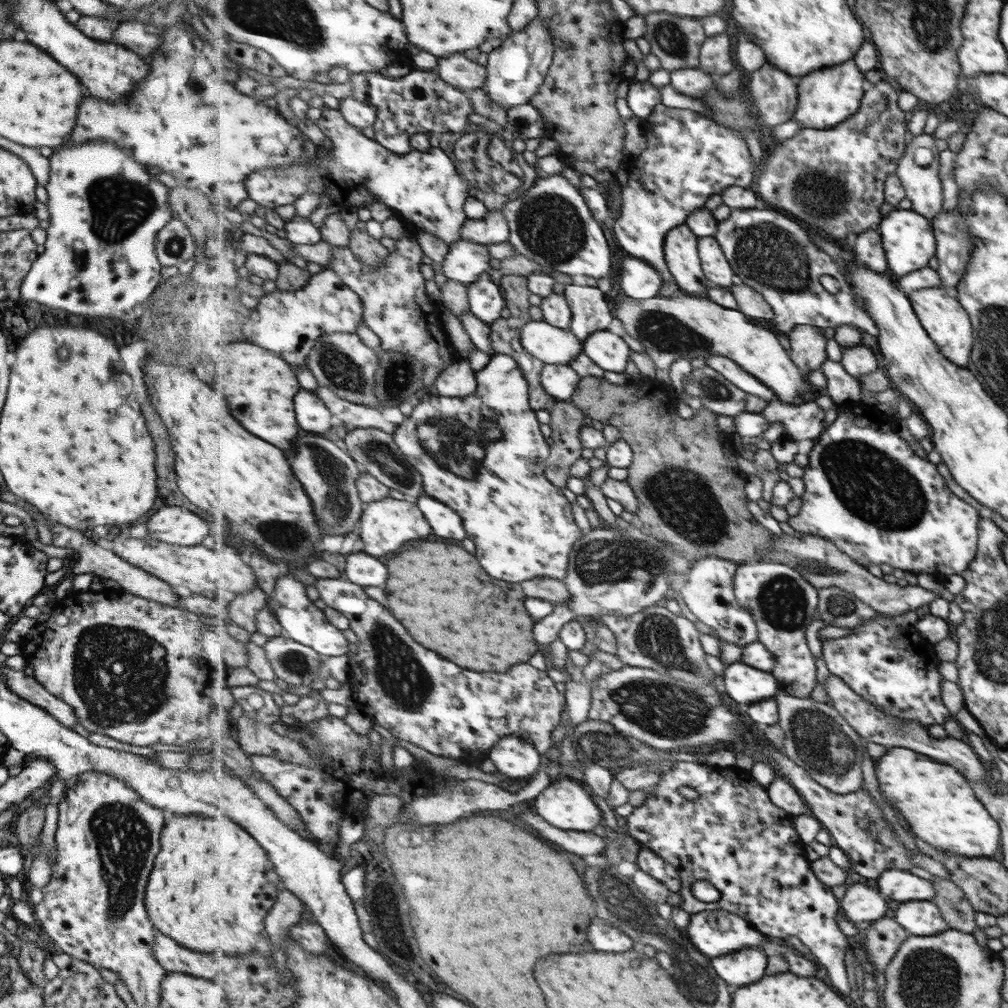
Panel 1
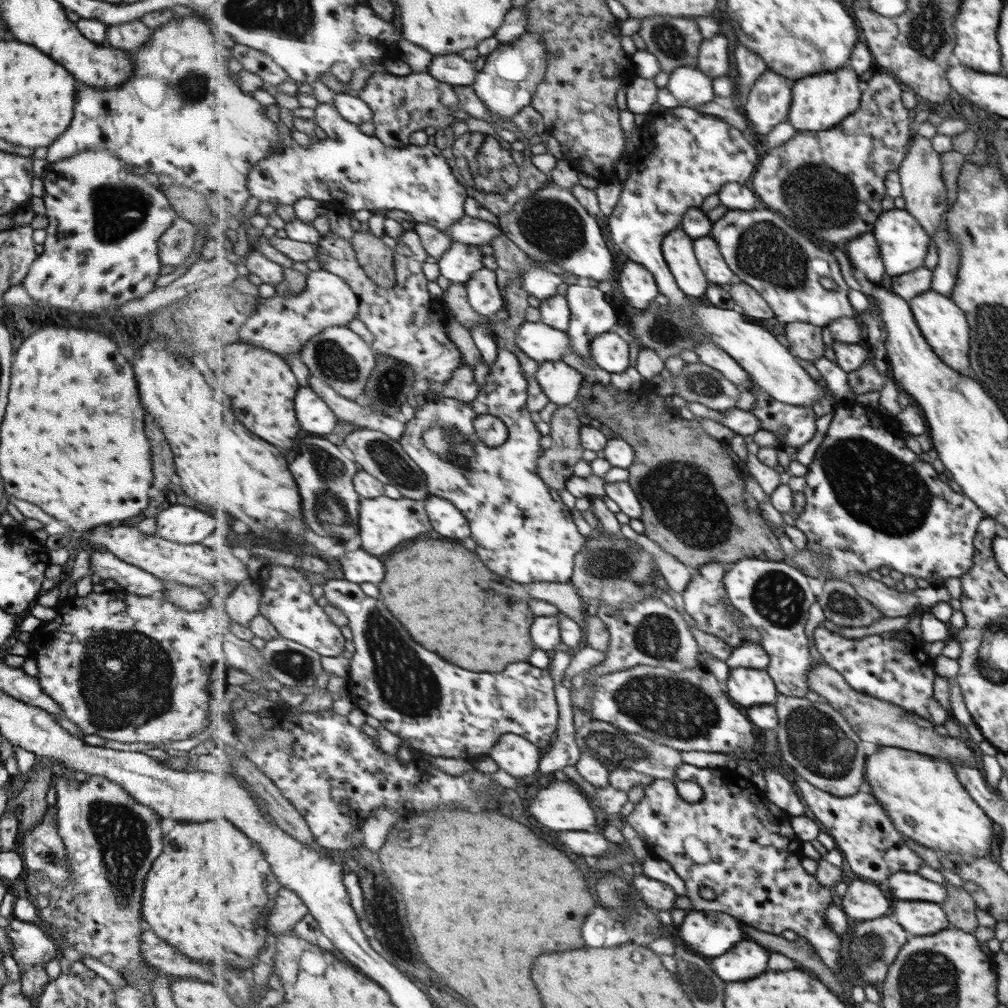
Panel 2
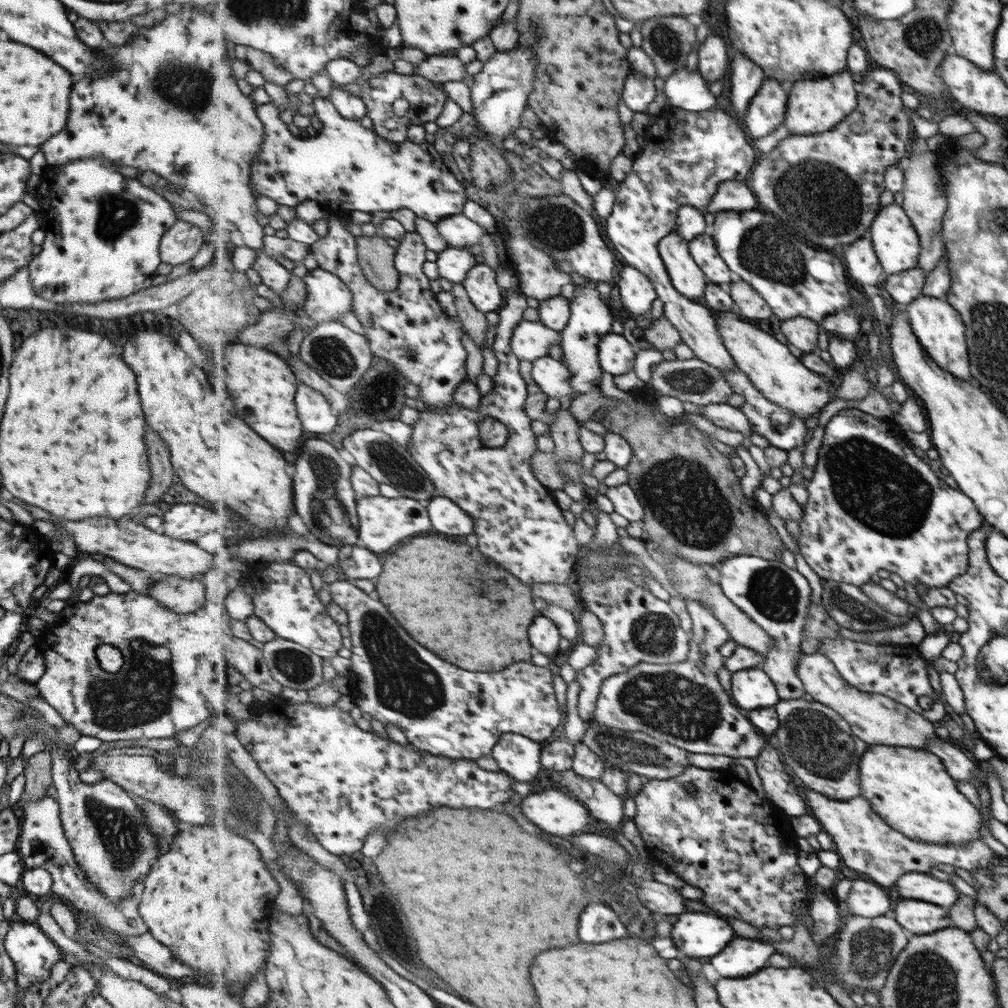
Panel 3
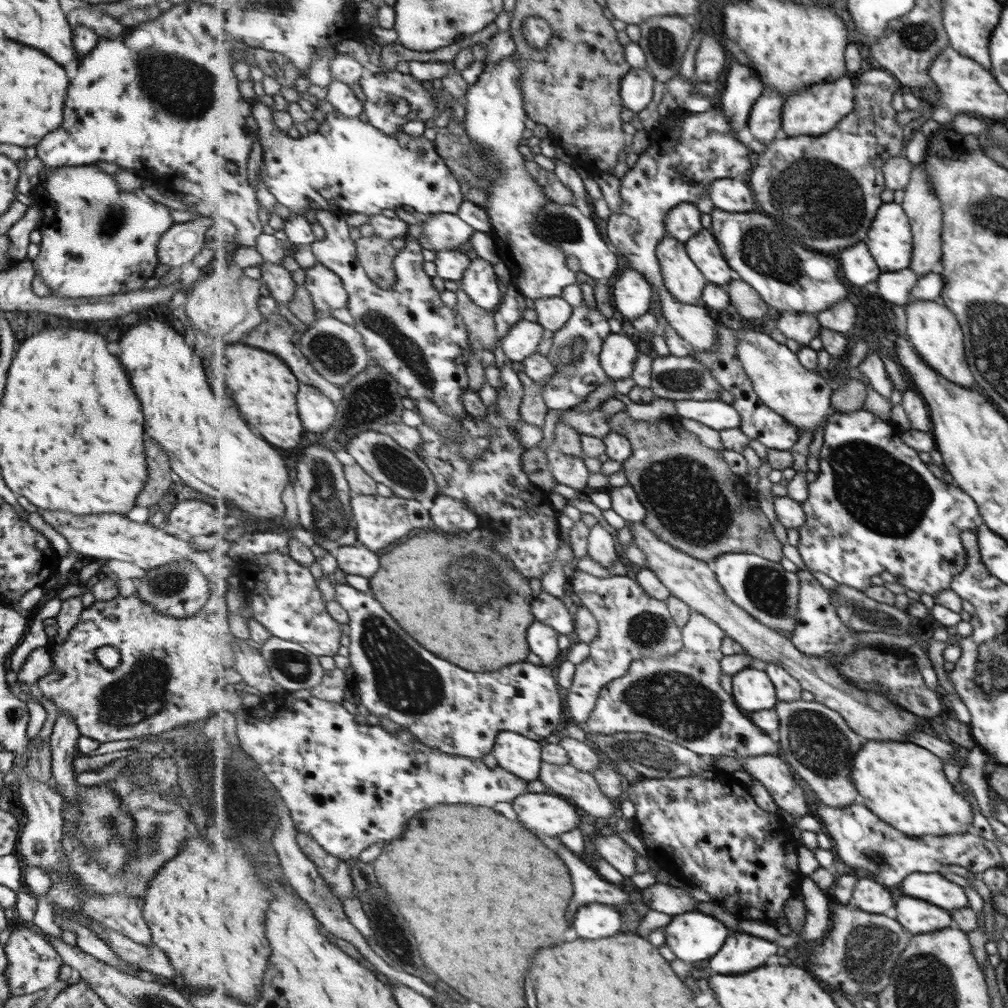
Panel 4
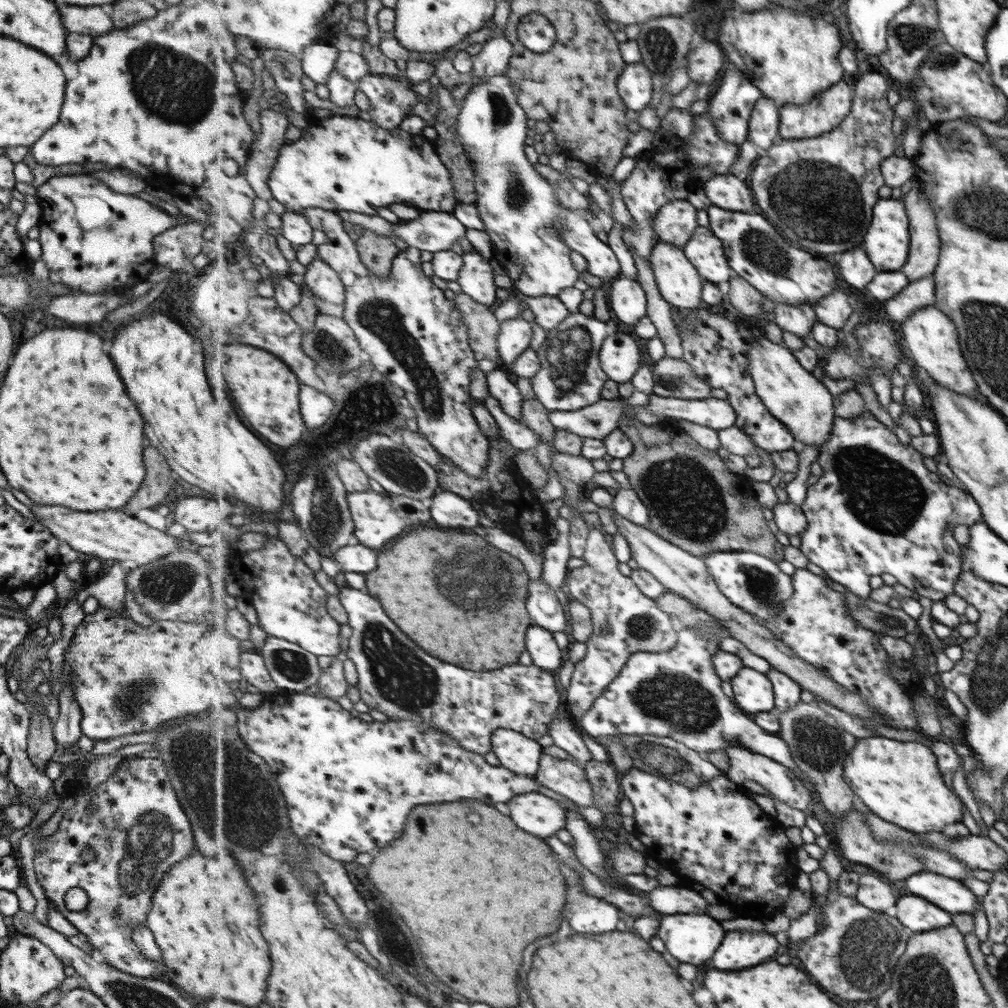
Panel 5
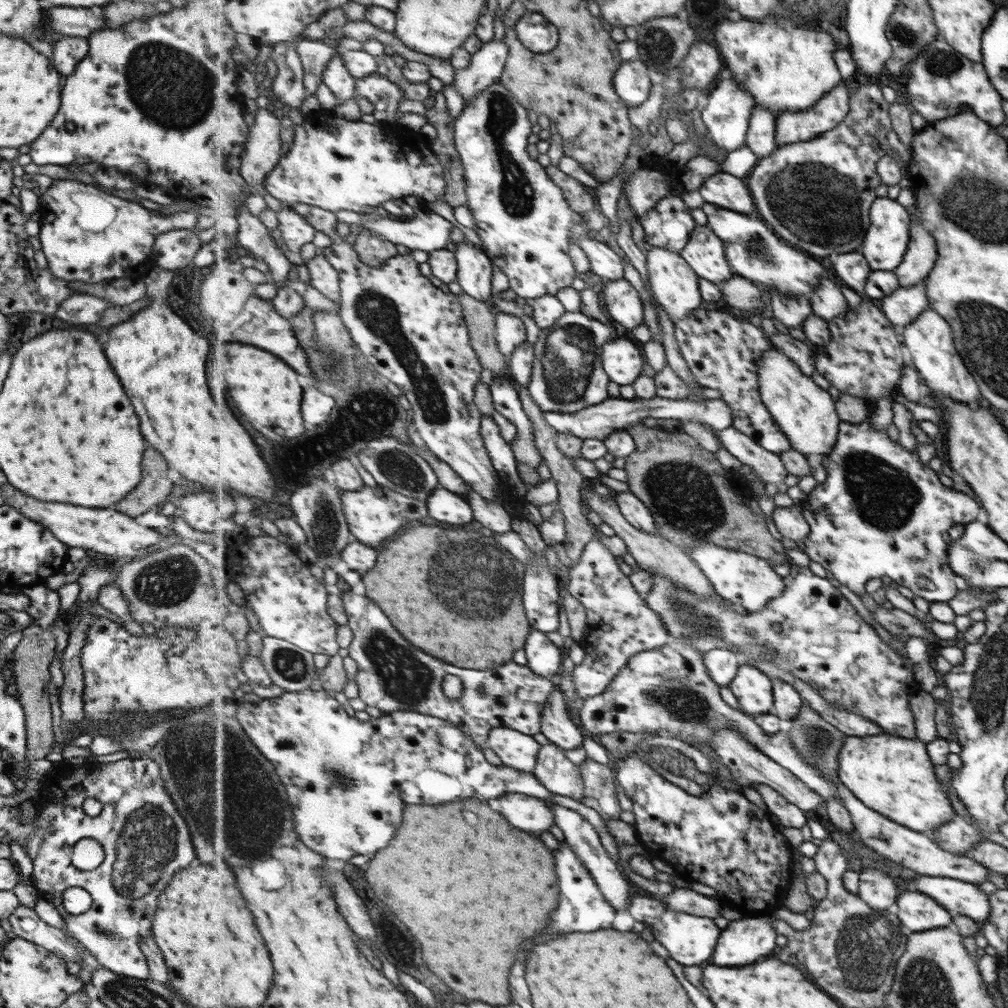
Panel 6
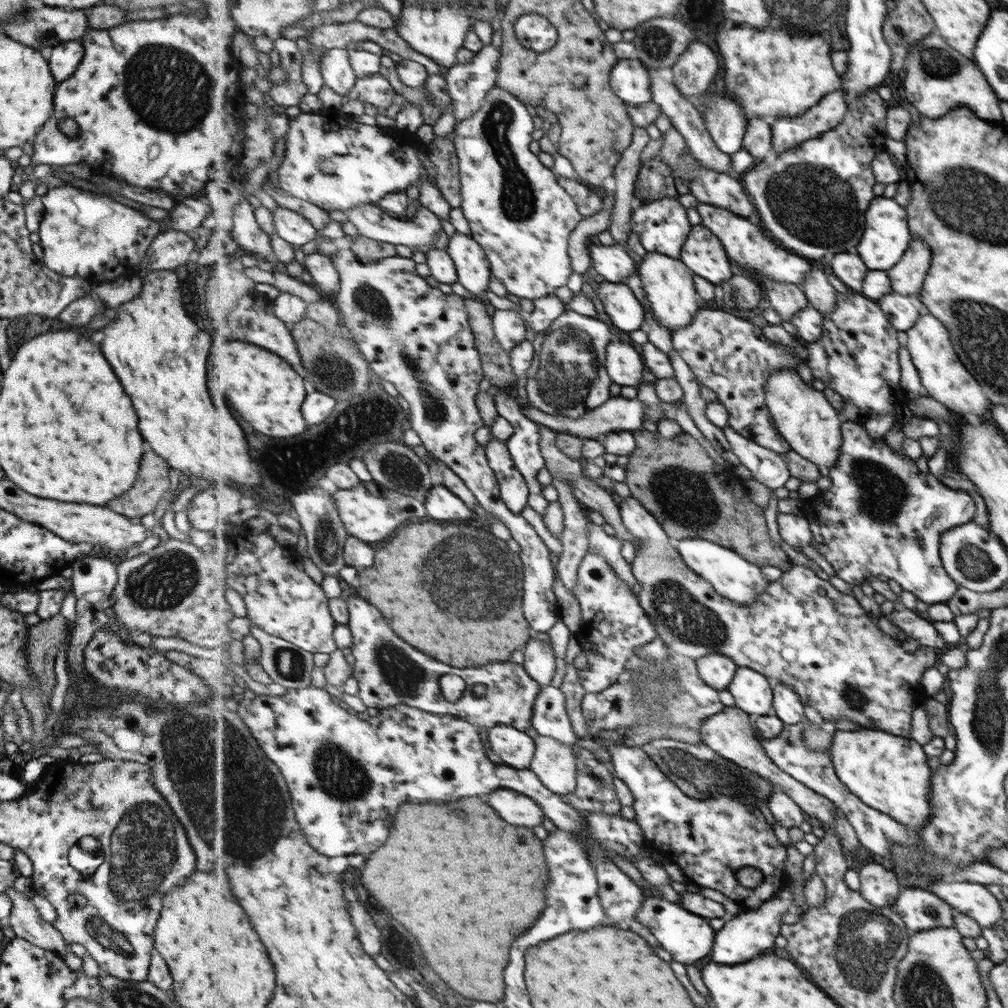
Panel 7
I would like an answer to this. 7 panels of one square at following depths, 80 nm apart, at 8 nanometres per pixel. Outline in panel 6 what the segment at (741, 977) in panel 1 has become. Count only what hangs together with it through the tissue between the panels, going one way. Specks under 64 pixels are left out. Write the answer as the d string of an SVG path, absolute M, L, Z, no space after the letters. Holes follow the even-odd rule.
M763 914L745 915L731 928L722 930L719 946L715 950L713 964L745 966L757 963L759 958L769 956L777 948L777 934L773 916Z

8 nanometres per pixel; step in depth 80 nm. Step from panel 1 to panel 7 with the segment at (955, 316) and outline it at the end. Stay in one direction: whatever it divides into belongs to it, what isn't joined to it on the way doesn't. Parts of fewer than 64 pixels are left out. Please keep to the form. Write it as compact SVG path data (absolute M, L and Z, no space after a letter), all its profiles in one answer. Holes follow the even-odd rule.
M922 311L913 326L903 334L905 335L904 346L908 350L910 361L917 369L920 383L927 390L928 396L946 406L954 418L955 412L957 416L971 420L986 417L989 402L983 396L979 384L959 362L943 324L937 318L933 318L931 313Z

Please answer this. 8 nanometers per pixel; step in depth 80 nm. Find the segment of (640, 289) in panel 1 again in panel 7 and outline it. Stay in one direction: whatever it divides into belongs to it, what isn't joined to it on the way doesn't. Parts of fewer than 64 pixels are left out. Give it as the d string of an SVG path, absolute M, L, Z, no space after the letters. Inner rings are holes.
M603 281L597 286L597 301L619 330L629 333L645 328L646 308L628 283Z

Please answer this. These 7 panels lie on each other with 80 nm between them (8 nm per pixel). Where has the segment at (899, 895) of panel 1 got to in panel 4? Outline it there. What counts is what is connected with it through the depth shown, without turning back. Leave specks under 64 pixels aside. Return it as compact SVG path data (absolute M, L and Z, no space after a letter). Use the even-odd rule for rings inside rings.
M940 872L908 874L897 888L901 888L905 896L919 896L947 911L968 906L962 887L946 880Z

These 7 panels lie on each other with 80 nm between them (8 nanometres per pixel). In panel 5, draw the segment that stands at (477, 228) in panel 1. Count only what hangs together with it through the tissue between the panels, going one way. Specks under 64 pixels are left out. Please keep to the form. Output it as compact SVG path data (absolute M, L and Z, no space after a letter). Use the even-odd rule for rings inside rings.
M422 211L420 218L397 222L392 236L403 239L409 247L434 254L451 250L465 234L467 227L453 213Z

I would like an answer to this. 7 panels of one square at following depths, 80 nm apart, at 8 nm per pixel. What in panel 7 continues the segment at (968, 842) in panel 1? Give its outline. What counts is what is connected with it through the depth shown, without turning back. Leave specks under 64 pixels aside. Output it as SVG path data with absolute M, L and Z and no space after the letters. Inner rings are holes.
M866 727L836 730L830 756L838 777L871 808L909 829L920 828L930 820L931 770L918 741Z

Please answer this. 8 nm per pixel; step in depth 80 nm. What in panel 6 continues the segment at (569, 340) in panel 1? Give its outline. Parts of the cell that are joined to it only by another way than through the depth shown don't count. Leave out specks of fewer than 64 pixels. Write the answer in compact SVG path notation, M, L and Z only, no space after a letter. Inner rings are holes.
M497 311L495 320L498 347L510 359L515 350L525 342L525 324L521 318L513 314Z

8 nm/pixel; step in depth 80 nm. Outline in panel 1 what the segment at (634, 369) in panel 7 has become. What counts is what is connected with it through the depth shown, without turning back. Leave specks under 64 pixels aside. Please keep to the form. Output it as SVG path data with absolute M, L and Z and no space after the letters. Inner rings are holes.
M607 330L594 332L583 345L584 353L601 369L625 372L632 351L621 336Z

